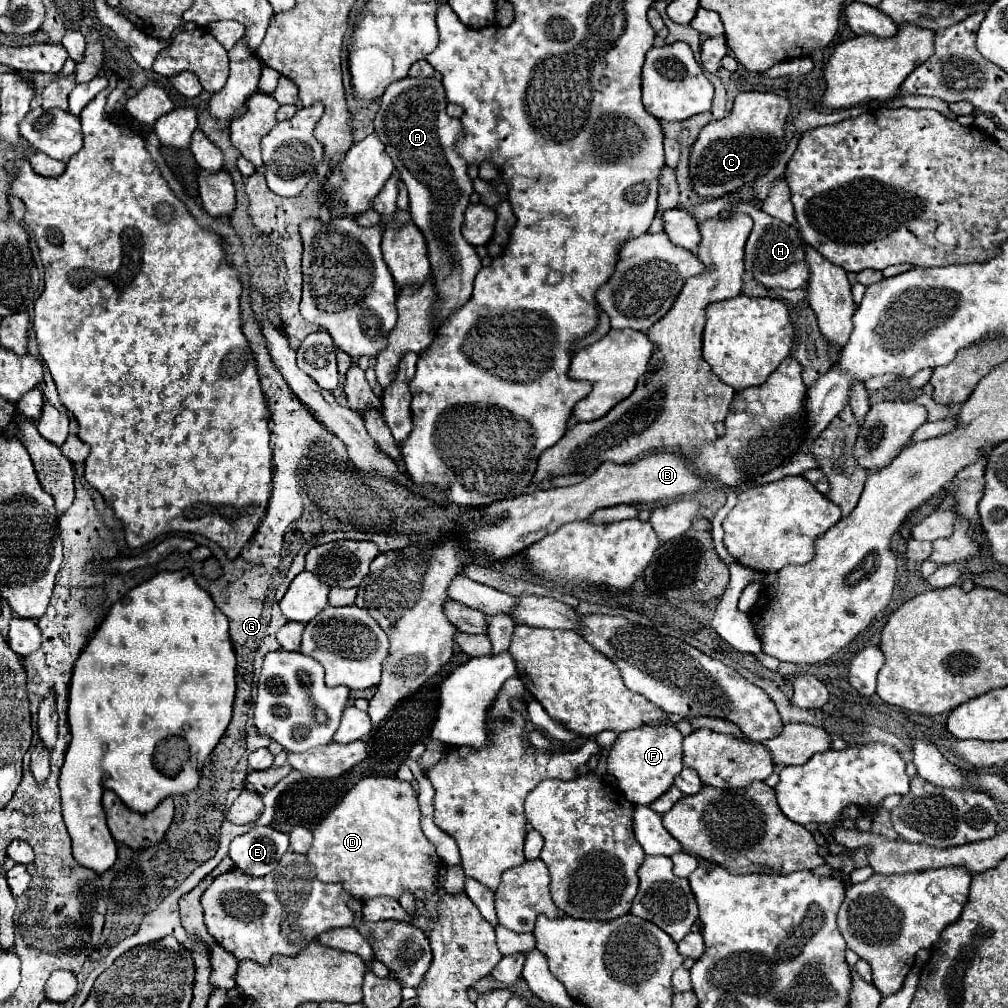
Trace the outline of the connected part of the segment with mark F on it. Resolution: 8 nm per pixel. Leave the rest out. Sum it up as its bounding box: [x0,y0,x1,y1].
[607,725,683,805]

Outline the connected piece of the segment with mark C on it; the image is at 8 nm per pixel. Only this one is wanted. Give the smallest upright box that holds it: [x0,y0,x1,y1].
[689,93,789,199]

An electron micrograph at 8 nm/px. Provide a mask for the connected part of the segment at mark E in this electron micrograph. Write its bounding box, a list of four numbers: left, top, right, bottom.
[229,825,289,877]

